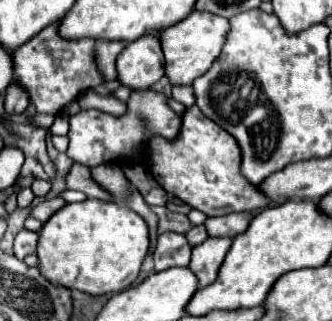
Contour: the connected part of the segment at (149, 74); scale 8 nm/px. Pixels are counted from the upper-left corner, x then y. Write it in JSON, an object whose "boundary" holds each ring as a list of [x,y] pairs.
{"boundary":[[[158,33],[132,41],[116,59],[118,81],[134,91],[152,87],[164,75],[164,57]]]}

